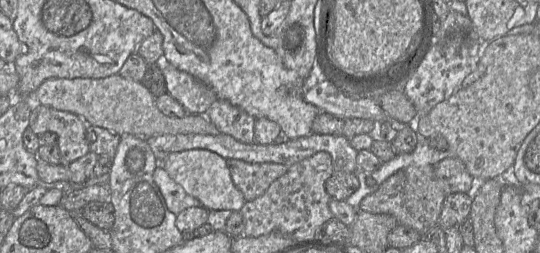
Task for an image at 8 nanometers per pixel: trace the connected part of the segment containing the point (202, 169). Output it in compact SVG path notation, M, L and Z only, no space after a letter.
M191 149L173 152L160 162L169 176L191 196L198 199L207 210L240 211L246 200L235 186L227 159L206 149Z

